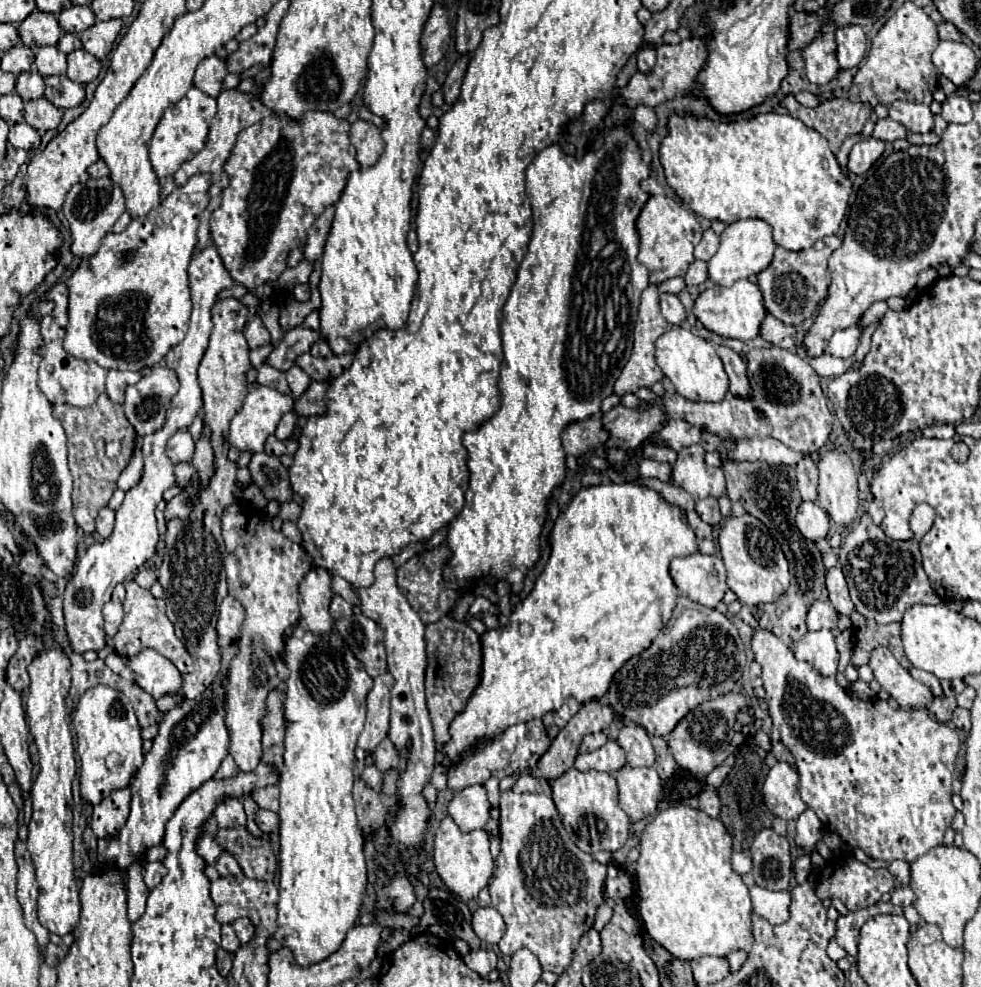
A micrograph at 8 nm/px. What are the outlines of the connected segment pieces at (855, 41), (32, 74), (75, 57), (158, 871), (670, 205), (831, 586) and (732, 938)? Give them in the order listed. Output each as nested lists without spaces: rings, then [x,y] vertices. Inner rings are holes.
[[[845,25],[837,29],[837,59],[841,69],[851,69],[861,63],[867,51],[867,37],[859,25]]]
[[[29,69],[29,71],[25,71],[25,73],[21,73],[21,75],[17,77],[15,91],[17,91],[17,95],[19,95],[23,101],[39,99],[39,97],[43,97],[43,91],[45,91],[43,77],[39,75],[39,71]]]
[[[77,49],[71,51],[67,55],[67,77],[75,83],[89,83],[93,79],[97,79],[101,71],[101,65],[97,61],[97,57],[93,57],[91,53],[87,53],[85,49]]]
[[[145,861],[145,863],[143,863],[143,869],[141,869],[141,875],[143,875],[143,881],[145,881],[147,889],[157,887],[157,885],[161,883],[161,879],[163,879],[165,873],[167,873],[167,869],[165,869],[163,863],[159,863],[159,861],[155,861],[155,863]]]
[[[651,195],[637,217],[637,233],[639,233],[639,263],[649,269],[649,281],[659,285],[669,277],[683,277],[687,267],[695,261],[693,249],[699,243],[703,229],[693,211],[681,207],[677,201],[665,195]]]
[[[833,567],[827,571],[827,591],[829,591],[829,601],[833,603],[833,607],[843,613],[843,615],[849,615],[855,605],[849,597],[849,589],[847,589],[847,581],[845,581],[845,575],[839,567]]]
[[[675,805],[669,807],[665,811],[659,811],[655,815],[655,819],[651,823],[647,823],[647,827],[641,833],[641,843],[639,843],[639,859],[635,865],[637,871],[637,887],[639,887],[639,915],[643,919],[643,925],[647,929],[647,933],[659,943],[663,945],[671,955],[675,955],[677,959],[699,959],[703,955],[715,955],[715,957],[727,957],[731,951],[735,949],[745,949],[747,941],[751,939],[751,899],[749,899],[749,889],[747,885],[741,881],[741,875],[733,871],[731,867],[731,835],[725,829],[725,825],[719,819],[713,819],[709,815],[705,815],[699,809],[687,807],[687,805]]]

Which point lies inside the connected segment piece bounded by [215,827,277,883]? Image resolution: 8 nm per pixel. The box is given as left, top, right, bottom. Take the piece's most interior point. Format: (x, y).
(255, 856)

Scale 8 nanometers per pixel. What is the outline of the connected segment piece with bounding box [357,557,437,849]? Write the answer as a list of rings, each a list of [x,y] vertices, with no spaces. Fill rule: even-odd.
[[[383,557],[375,565],[375,583],[369,589],[357,589],[359,599],[361,599],[361,611],[375,623],[385,633],[385,649],[387,649],[387,663],[389,671],[395,677],[395,687],[391,691],[391,729],[389,737],[399,749],[401,757],[405,759],[405,771],[397,783],[399,787],[399,813],[395,823],[389,827],[389,835],[393,845],[403,845],[407,849],[417,847],[423,841],[423,833],[427,829],[427,821],[431,817],[431,809],[427,801],[423,799],[421,791],[423,785],[429,781],[433,767],[435,767],[435,739],[433,739],[433,725],[429,719],[429,711],[425,705],[425,647],[423,647],[423,633],[425,625],[419,619],[419,615],[411,609],[407,603],[405,595],[397,587],[397,569],[391,561],[391,557]],[[407,739],[411,739],[413,747],[407,749]]]

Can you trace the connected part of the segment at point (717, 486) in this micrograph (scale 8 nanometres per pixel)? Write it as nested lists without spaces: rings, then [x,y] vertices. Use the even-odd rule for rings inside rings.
[[[691,445],[687,449],[681,449],[673,465],[671,483],[681,485],[685,491],[691,493],[693,499],[721,497],[725,493],[723,471],[721,467],[711,467],[711,465],[707,469],[703,455],[705,451],[701,445]]]

